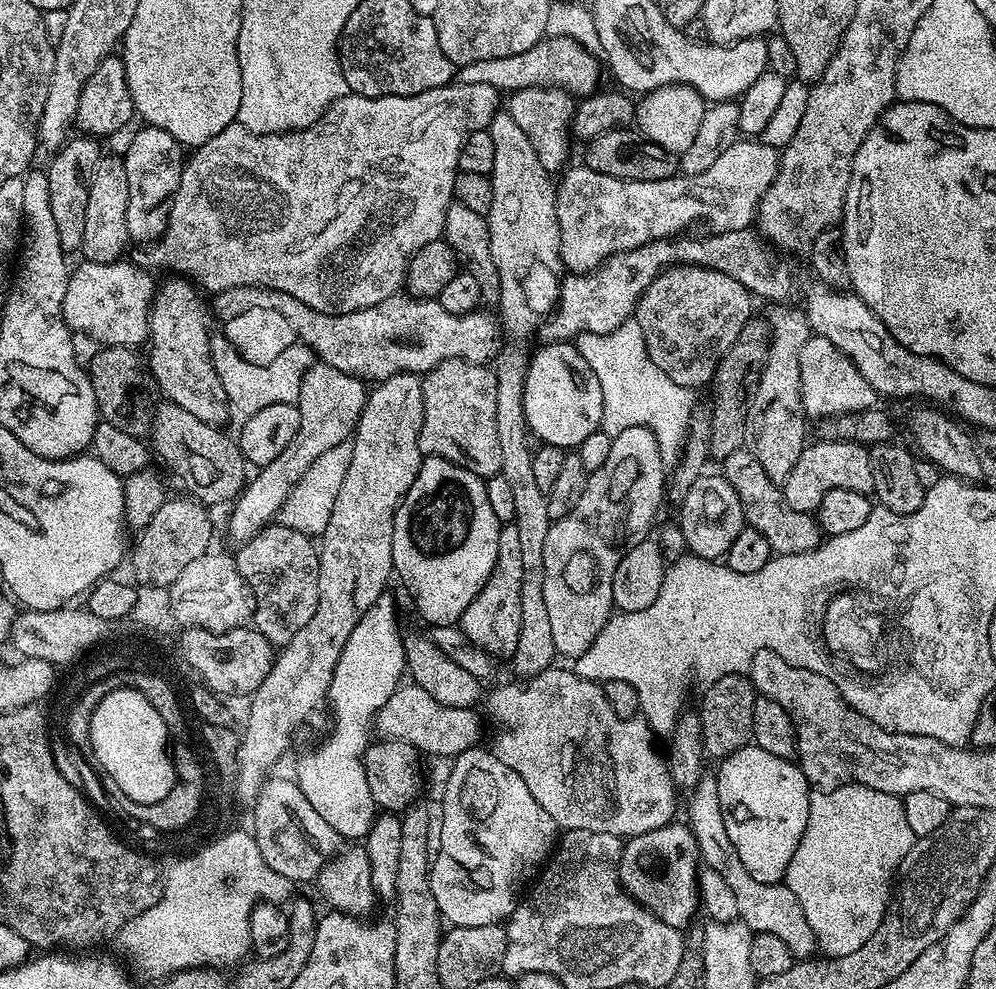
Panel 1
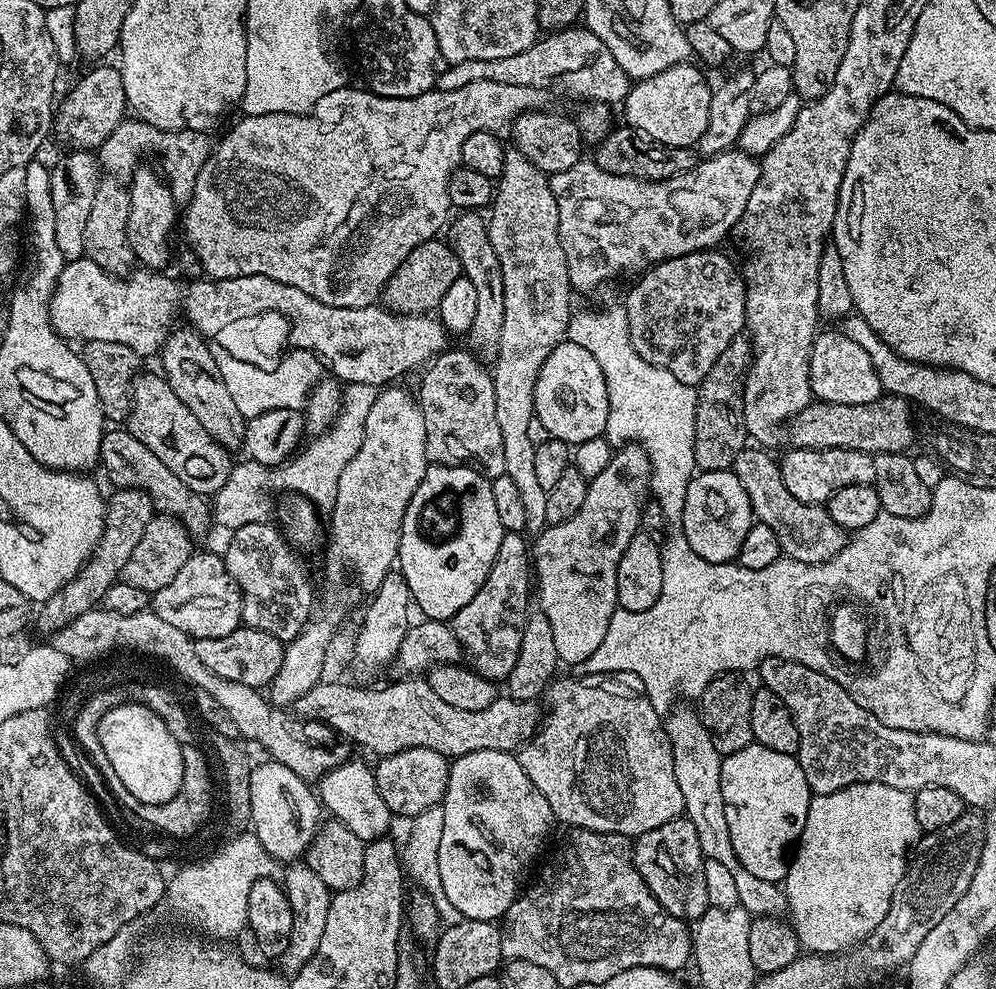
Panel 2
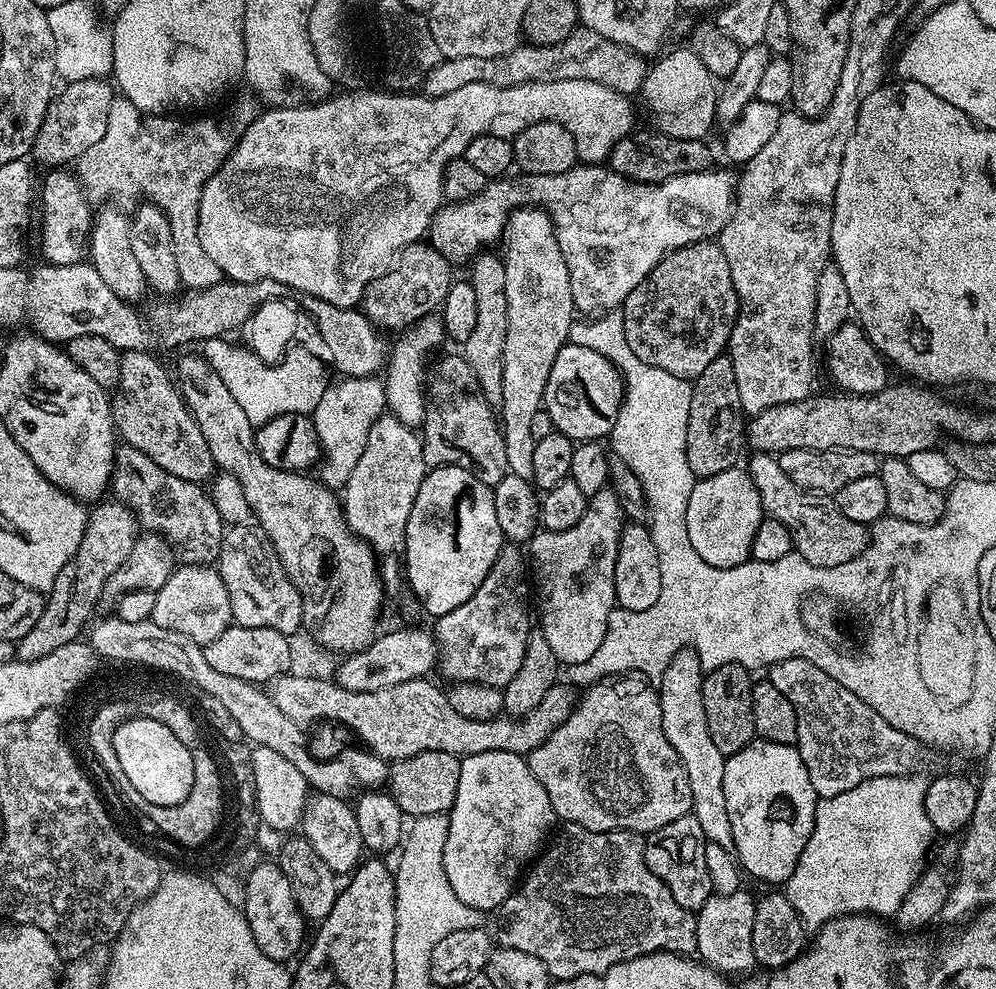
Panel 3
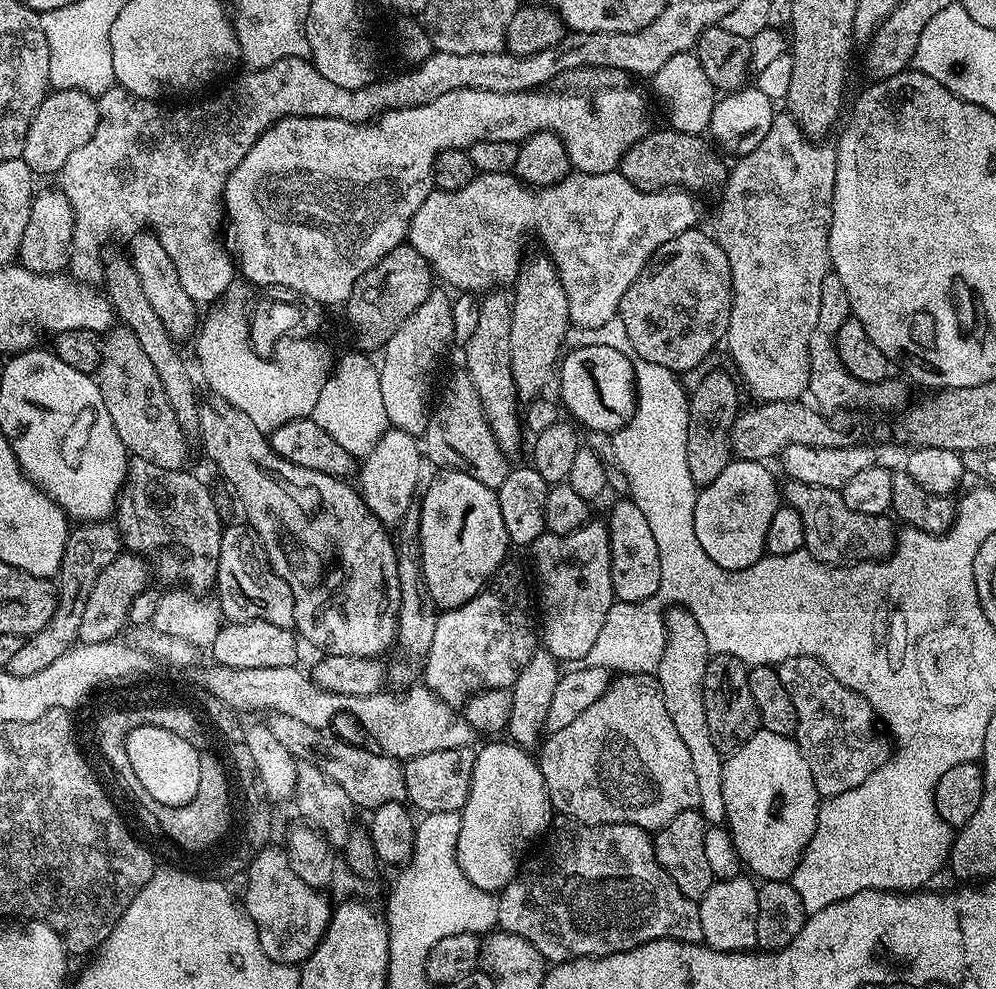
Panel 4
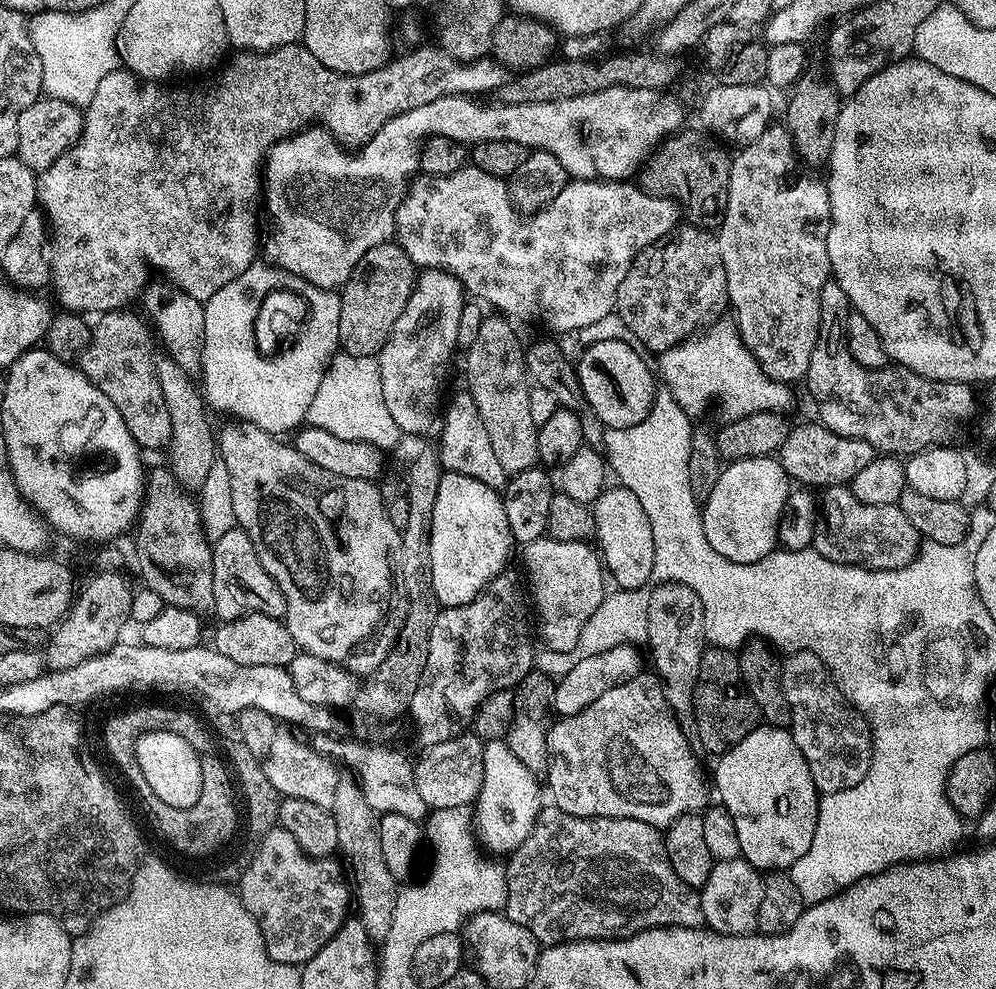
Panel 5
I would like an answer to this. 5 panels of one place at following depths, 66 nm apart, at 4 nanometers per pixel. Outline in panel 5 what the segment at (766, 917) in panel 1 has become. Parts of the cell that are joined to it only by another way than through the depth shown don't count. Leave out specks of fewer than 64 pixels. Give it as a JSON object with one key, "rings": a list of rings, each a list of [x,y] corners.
{"rings":[[[660,586],[648,600],[647,647],[652,647],[652,664],[655,675],[664,686],[664,697],[681,728],[695,729],[696,707],[694,694],[698,682],[698,670],[702,666],[702,654],[706,647],[704,635],[704,611],[698,594],[683,586]]]}

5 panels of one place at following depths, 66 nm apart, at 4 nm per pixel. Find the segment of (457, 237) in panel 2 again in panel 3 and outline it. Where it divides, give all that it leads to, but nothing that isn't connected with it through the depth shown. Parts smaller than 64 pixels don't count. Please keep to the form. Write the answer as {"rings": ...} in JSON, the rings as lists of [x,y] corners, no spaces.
{"rings":[[[484,250],[472,257],[470,279],[474,294],[478,294],[478,315],[474,318],[474,330],[470,338],[462,341],[462,355],[474,370],[486,398],[493,406],[499,405],[502,398],[502,366],[506,329],[510,323],[510,306],[506,302],[506,270],[503,259],[495,251]]]}

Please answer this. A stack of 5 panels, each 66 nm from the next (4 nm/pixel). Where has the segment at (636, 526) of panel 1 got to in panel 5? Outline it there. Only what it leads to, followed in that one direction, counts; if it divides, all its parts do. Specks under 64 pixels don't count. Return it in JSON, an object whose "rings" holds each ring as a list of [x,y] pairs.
{"rings":[[[551,538],[523,545],[522,552],[525,568],[523,571],[530,585],[534,612],[535,615],[536,612],[540,615],[538,636],[540,632],[545,646],[549,648],[547,650],[549,653],[575,653],[586,622],[590,622],[590,618],[599,610],[601,602],[606,598],[604,592],[606,569],[601,553],[591,543],[583,540],[562,542]]]}

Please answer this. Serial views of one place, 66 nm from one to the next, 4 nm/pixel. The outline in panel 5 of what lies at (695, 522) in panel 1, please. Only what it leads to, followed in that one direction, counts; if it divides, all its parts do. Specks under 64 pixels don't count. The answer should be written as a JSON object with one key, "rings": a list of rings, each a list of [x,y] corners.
{"rings":[[[759,456],[731,461],[721,469],[717,485],[701,505],[703,534],[707,542],[718,554],[738,565],[750,565],[768,557],[779,545],[777,531],[780,528],[781,512],[791,491],[791,479],[785,474],[777,457]]]}

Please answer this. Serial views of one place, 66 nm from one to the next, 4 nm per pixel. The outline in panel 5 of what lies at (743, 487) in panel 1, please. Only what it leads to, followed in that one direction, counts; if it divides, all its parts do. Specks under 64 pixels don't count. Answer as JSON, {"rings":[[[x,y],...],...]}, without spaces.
{"rings":[[[842,484],[823,489],[818,504],[822,509],[822,522],[816,526],[814,547],[822,558],[830,558],[835,564],[882,570],[901,568],[911,562],[922,543],[922,537],[910,526],[910,518],[902,514],[899,504],[866,506],[854,498],[851,487]]]}

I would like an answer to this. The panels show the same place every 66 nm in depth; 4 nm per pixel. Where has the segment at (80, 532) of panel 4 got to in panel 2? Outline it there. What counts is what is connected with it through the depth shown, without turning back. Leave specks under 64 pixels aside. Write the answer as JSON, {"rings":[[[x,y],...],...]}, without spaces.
{"rings":[[[117,488],[109,495],[104,509],[104,533],[98,546],[92,551],[92,557],[80,567],[80,573],[58,590],[48,600],[43,601],[44,608],[35,617],[37,624],[47,634],[54,634],[59,628],[65,628],[74,618],[86,614],[91,608],[97,607],[103,601],[106,590],[121,579],[130,554],[134,554],[134,546],[142,538],[142,530],[152,521],[154,509],[152,499],[137,488]]]}

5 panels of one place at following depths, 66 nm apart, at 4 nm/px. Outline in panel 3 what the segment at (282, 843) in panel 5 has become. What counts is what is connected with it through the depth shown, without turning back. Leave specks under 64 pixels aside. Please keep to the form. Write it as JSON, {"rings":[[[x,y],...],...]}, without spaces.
{"rings":[[[272,862],[272,864],[258,865],[252,873],[247,873],[246,879],[249,882],[247,887],[248,915],[252,921],[256,939],[260,941],[260,946],[268,952],[266,958],[288,962],[292,955],[295,957],[305,947],[306,921],[300,909],[296,907],[296,901],[292,899],[292,887],[286,874],[280,868],[279,863]]]}

